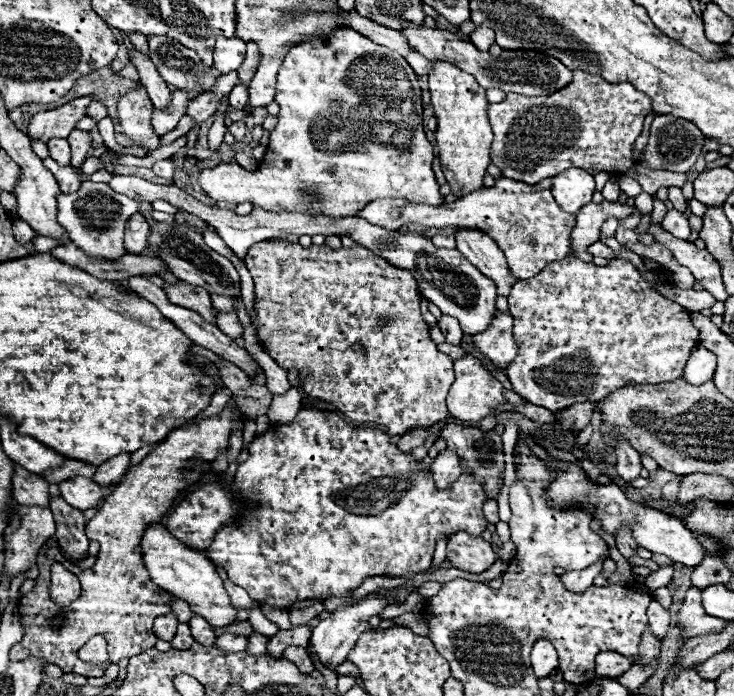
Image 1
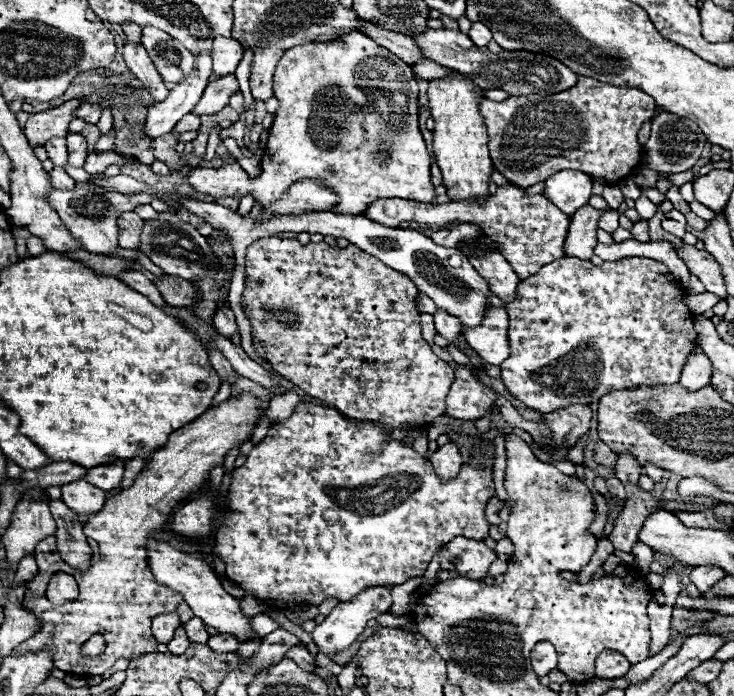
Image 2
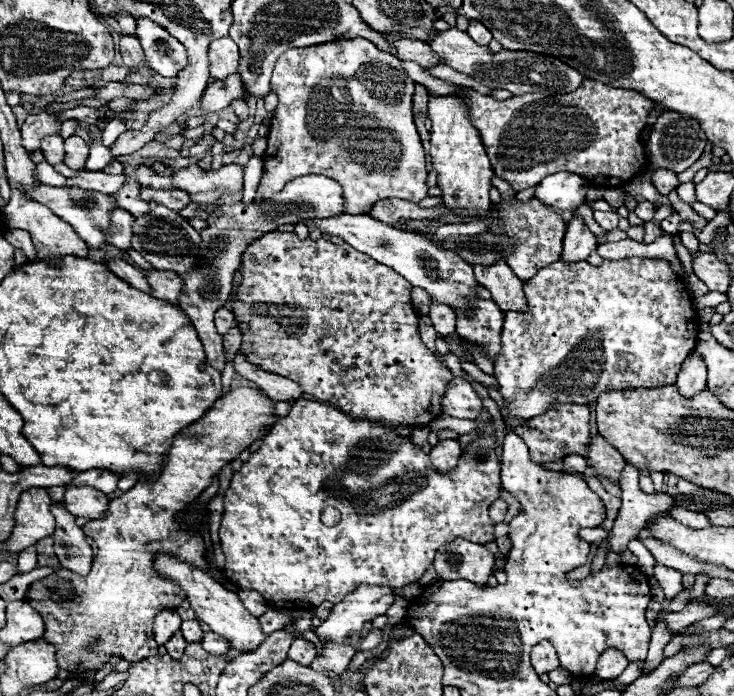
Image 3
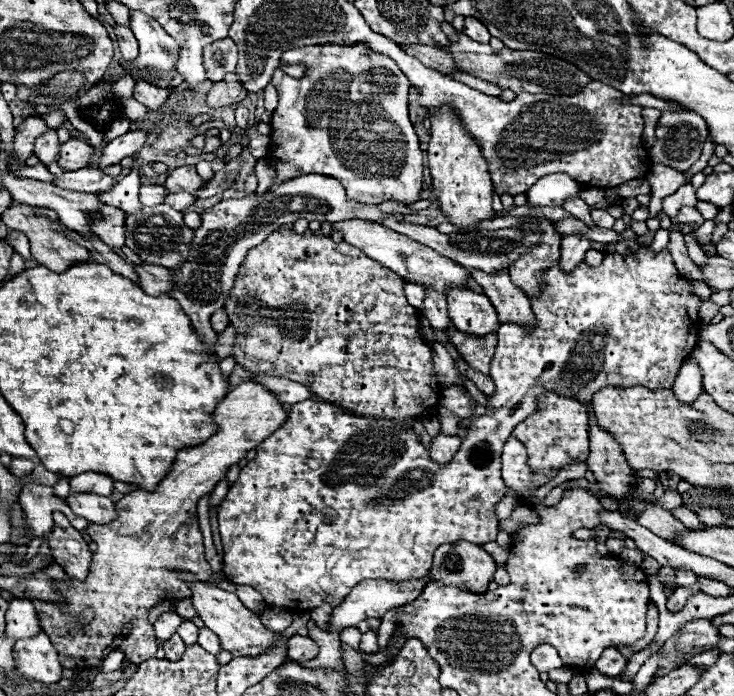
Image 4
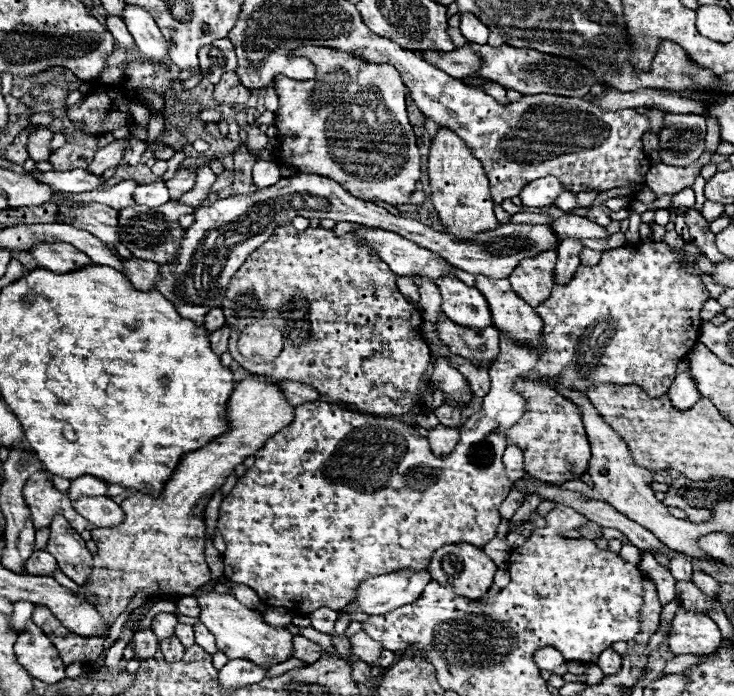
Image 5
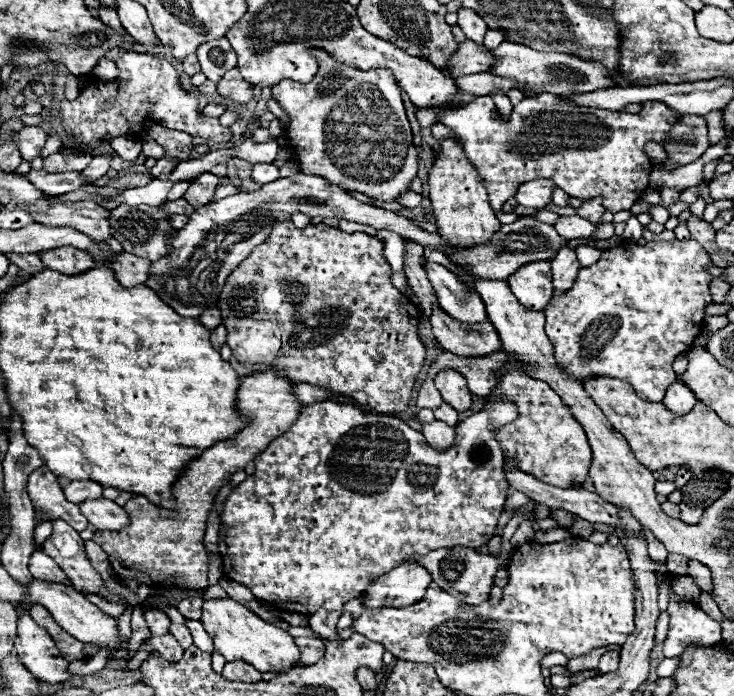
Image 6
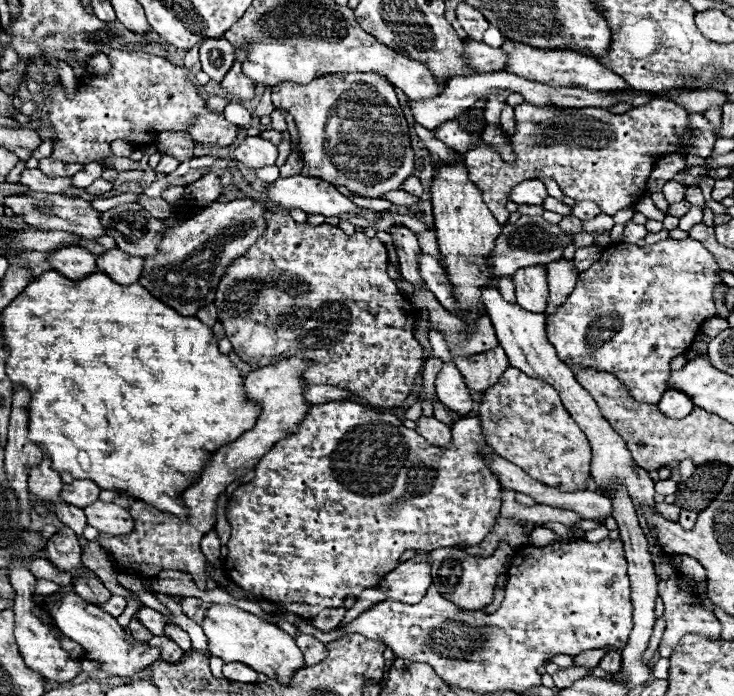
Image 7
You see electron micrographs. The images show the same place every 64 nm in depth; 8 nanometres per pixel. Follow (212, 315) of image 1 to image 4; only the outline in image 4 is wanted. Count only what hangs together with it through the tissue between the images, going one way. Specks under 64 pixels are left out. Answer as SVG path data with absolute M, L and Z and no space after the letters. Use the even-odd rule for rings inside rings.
M134 264L134 270L138 274L138 286L152 296L160 296L166 294L172 286L170 282L170 270L166 268L158 268L154 264Z

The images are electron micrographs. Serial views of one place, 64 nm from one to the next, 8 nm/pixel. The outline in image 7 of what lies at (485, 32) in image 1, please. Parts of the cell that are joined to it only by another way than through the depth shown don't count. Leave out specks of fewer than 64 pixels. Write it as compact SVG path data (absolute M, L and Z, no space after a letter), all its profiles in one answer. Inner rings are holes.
M460 2L460 4L458 4L456 16L458 16L458 22L462 24L462 28L468 32L468 36L470 36L472 40L478 40L478 42L482 40L484 30L490 26L488 20L486 20L474 6L470 6L470 4L466 4L466 2Z

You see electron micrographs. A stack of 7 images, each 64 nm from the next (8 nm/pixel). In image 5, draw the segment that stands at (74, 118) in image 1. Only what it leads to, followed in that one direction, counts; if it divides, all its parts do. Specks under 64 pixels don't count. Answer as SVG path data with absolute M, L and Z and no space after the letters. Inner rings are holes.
M28 126L26 130L22 130L22 132L14 138L14 142L6 148L4 158L6 158L8 162L12 162L12 164L16 164L16 166L22 166L22 164L24 164L24 160L28 160L26 140L28 140L28 130L30 130L30 128L34 128L34 126Z

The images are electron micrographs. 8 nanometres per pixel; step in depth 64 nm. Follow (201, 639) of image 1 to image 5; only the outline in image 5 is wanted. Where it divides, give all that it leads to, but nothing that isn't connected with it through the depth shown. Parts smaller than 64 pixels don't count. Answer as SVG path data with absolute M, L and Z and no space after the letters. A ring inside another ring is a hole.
M178 624L174 628L174 636L178 636L180 642L182 642L182 646L186 646L186 648L194 644L194 630L192 630L190 624Z

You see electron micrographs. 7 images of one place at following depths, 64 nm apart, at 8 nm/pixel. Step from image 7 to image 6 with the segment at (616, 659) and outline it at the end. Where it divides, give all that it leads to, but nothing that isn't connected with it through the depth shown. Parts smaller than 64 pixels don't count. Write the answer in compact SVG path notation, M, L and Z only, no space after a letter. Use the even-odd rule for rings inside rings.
M606 652L602 658L600 658L600 672L602 674L608 674L608 672L616 672L618 670L618 660L620 660L620 652Z

